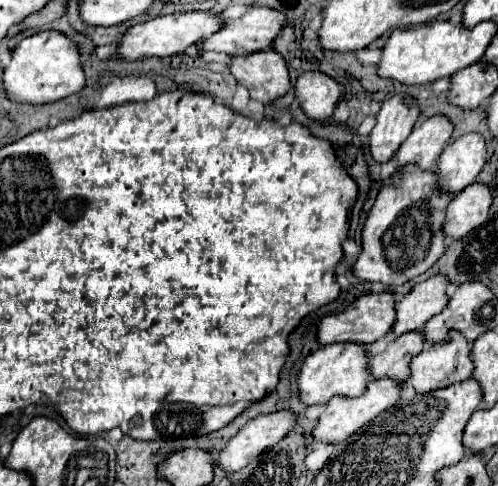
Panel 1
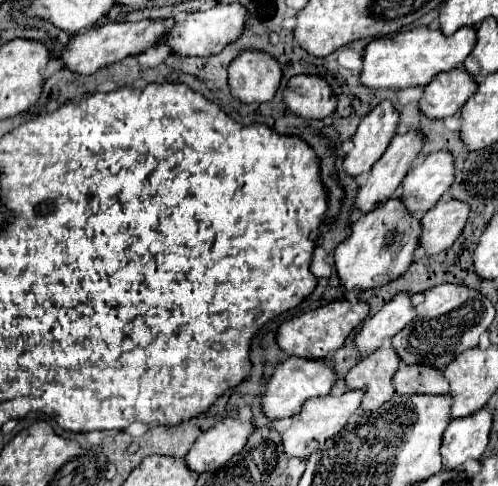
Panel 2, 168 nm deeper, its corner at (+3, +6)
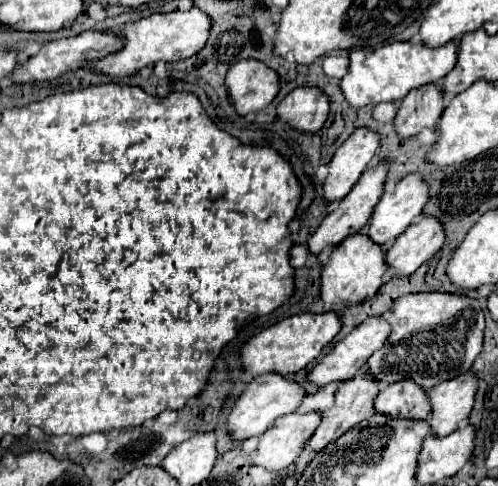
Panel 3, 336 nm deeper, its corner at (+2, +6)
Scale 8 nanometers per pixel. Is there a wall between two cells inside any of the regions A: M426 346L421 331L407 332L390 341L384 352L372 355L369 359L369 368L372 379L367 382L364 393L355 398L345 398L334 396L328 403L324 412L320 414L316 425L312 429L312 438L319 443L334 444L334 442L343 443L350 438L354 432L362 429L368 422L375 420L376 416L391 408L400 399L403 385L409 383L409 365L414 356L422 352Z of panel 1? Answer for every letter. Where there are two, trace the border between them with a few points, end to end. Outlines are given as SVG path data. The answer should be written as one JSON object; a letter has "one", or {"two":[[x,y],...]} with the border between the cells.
{"A":{"two":[[372,379],[388,377],[402,387]]}}

